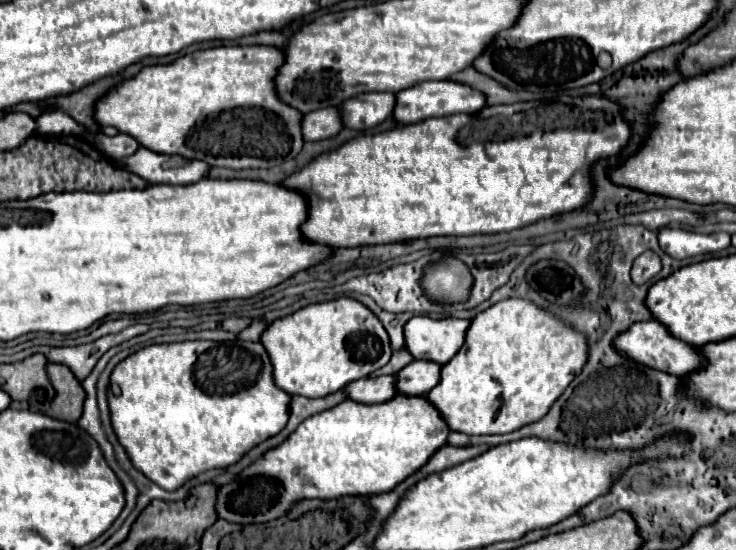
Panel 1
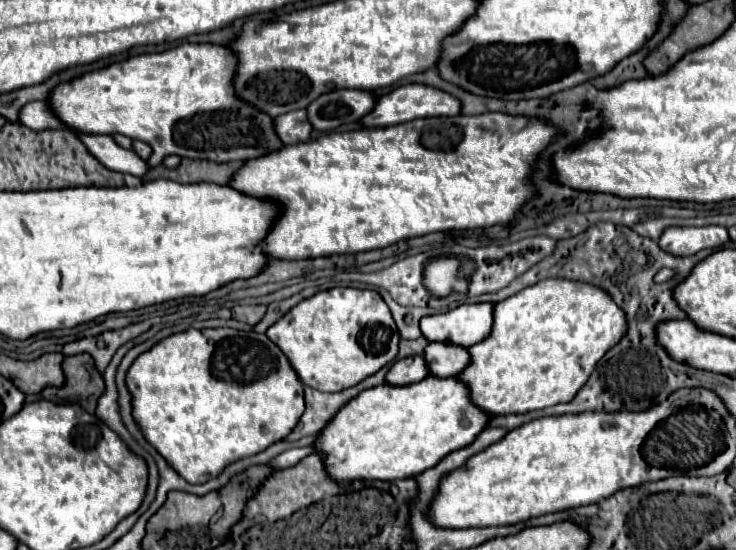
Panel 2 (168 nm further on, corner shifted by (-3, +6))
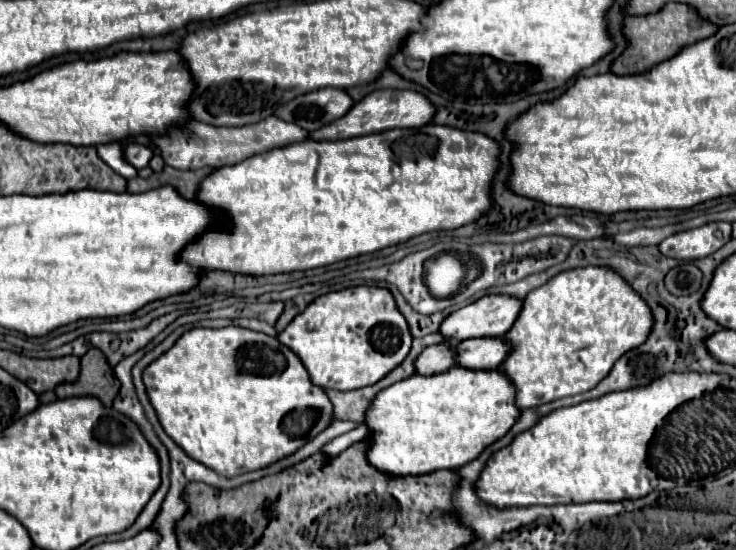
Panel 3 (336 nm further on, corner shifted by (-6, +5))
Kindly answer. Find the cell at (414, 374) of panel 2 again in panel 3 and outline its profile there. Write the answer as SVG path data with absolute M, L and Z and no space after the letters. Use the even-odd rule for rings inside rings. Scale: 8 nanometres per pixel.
M446 339L438 345L430 345L426 347L420 357L416 359L416 371L422 375L432 375L432 373L444 373L450 367L456 365L456 353L454 347L458 345L458 341L454 339Z

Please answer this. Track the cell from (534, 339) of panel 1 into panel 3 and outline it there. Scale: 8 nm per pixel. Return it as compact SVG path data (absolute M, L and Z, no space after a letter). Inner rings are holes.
M612 267L570 269L528 293L520 317L504 335L514 349L498 369L516 385L516 403L520 409L538 407L596 387L626 351L640 347L646 341L650 327L654 327L654 317L650 315L648 303L630 287L630 283L626 283L626 279L622 281L622 275L616 275Z

